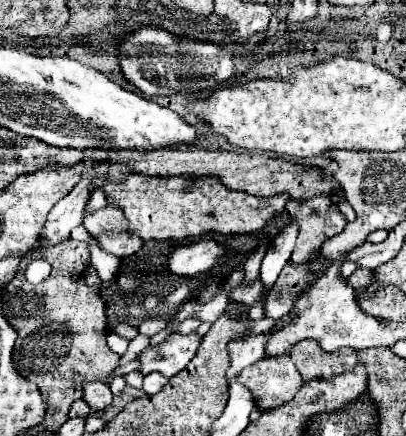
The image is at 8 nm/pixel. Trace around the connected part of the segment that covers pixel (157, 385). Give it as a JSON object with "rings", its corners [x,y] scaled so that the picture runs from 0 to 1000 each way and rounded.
{"rings":[[[369,856],[369,860],[360,860],[355,865],[355,897],[365,901],[365,906],[379,906],[379,901],[389,901],[404,883],[409,883],[409,865],[399,860],[399,856]]]}

